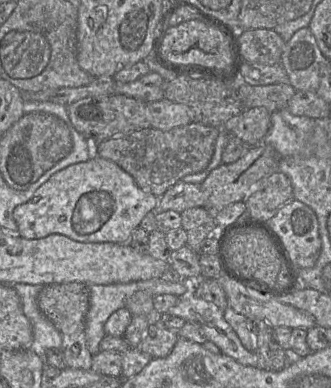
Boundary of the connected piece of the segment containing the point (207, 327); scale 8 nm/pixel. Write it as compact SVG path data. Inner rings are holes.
M191 285L189 291L177 297L179 298L178 303L169 308L167 312L168 314L183 318L186 322L195 325L208 341L213 342L220 349L222 354L232 357L242 365L259 367L259 359L257 355L254 352L248 351L242 345L235 331L224 319L223 310L211 302L196 297L193 293L193 285Z

